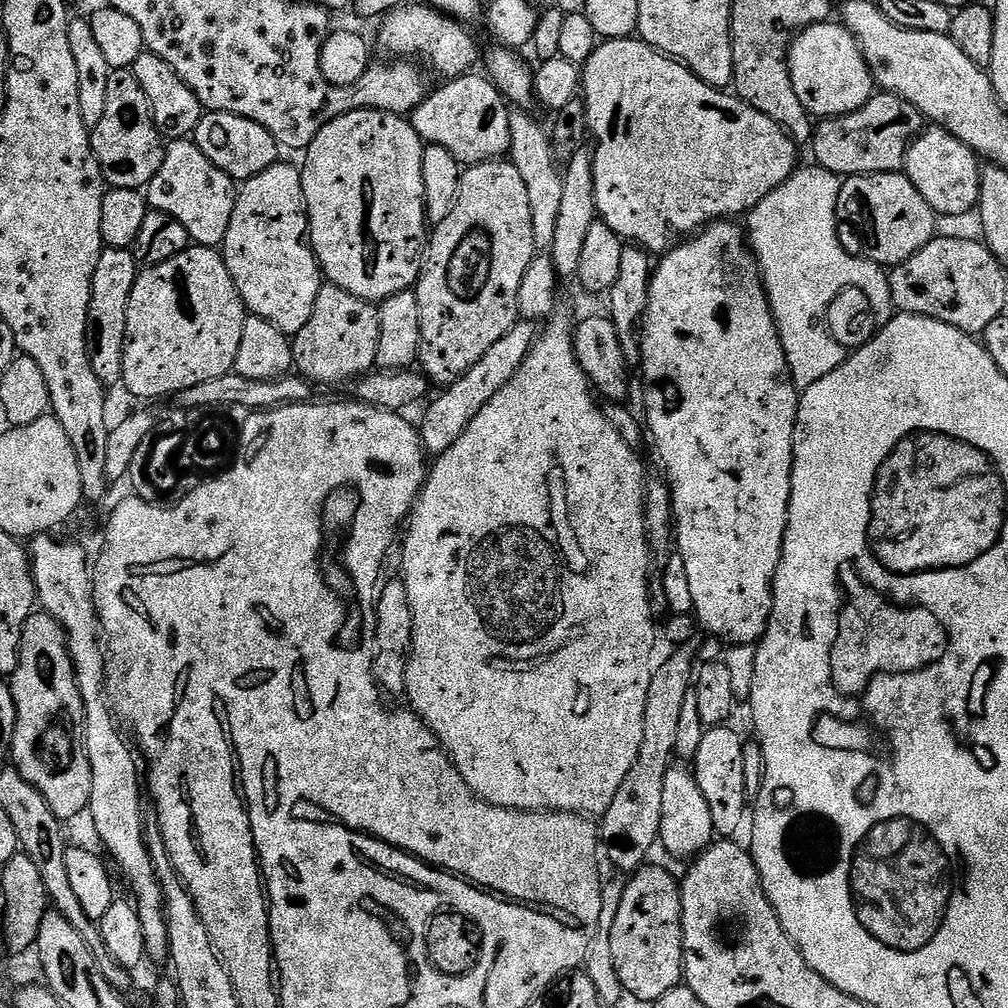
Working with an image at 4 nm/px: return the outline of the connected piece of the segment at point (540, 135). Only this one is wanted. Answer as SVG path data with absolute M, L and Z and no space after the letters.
M524 110L509 111L510 118L510 159L522 174L526 185L526 195L530 197L530 218L534 222L534 242L537 249L551 249L554 242L554 229L558 223L558 213L562 203L562 172L556 155L552 152L549 133L536 120L528 117Z

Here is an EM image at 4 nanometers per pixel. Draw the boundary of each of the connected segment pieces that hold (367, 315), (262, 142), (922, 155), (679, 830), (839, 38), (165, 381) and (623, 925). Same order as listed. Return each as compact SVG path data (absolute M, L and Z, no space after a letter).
M321 283L318 290L318 298L314 298L314 314L310 314L310 322L306 322L306 326L302 326L302 330L298 330L298 334L291 337L292 341L292 362L295 371L303 376L305 380L313 385L319 384L344 384L355 382L371 373L376 368L376 355L378 354L378 334L380 333L380 309L375 303L363 300L362 298L354 298L354 294L346 294L346 290L342 290L342 286L334 286L333 284Z
M205 111L201 115L194 133L196 145L222 170L228 177L237 182L254 178L254 174L262 174L270 166L278 163L278 145L275 138L266 130L266 126L258 126L258 122L250 122L250 118L235 116L229 112Z
M925 127L924 131L908 146L903 173L908 181L926 198L937 217L964 216L980 202L981 161L972 149L967 148L954 134L944 128Z
M673 763L666 770L666 782L662 782L662 822L659 847L665 848L676 860L691 861L713 843L717 835L714 818L710 818L710 805L702 790L698 790L695 771L683 763Z
M840 22L811 24L810 27L796 33L788 50L788 69L790 82L794 82L794 94L798 94L802 106L806 106L806 110L813 118L845 116L866 106L868 99L874 95L874 81L858 42Z
M190 246L182 254L170 258L170 262L162 262L162 266L145 268L137 275L134 290L130 294L130 306L126 314L126 338L124 339L124 378L123 387L128 387L132 396L141 396L144 400L156 400L159 396L175 397L178 392L190 390L190 386L198 386L202 382L210 382L210 378L222 378L233 371L238 358L238 346L242 342L242 326L246 319L246 309L238 290L234 286L234 278L230 278L230 270L226 270L223 255L215 248Z
M651 866L631 873L624 885L618 918L614 918L614 930L610 930L610 951L614 954L614 970L618 970L618 978L629 997L651 1002L681 983L684 947L677 877L672 877L664 868Z

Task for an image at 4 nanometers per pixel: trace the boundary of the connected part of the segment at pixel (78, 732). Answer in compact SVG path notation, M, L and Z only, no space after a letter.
M43 610L33 611L31 618L29 618L26 622L26 626L22 630L20 661L16 667L16 671L13 672L10 677L10 683L12 685L12 697L16 703L16 732L12 735L11 763L20 771L22 778L26 778L26 782L30 782L30 786L34 786L34 790L38 790L38 794L42 794L42 798L46 798L46 806L50 806L50 810L61 822L68 822L68 820L74 819L75 816L83 817L90 802L90 782L92 781L90 762L88 761L88 755L84 749L84 703L78 694L76 675L74 674L72 659L68 653L68 639L64 633L64 627Z

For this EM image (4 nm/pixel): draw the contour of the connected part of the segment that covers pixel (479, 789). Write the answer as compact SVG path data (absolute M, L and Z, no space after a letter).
M564 328L543 329L542 335L532 345L530 354L522 362L522 366L478 410L474 422L466 426L462 438L450 446L442 455L435 457L430 471L425 479L424 487L420 489L419 497L410 513L410 523L407 525L408 533L404 536L404 553L400 556L400 568L406 590L410 594L410 610L414 614L414 630L412 631L412 653L408 656L408 669L406 670L406 700L409 700L411 711L415 712L427 724L428 729L440 740L440 747L448 753L454 766L462 774L466 786L474 790L476 796L481 796L488 804L499 808L513 808L519 812L572 812L575 816L585 818L599 818L610 810L610 802L614 802L614 794L618 794L618 786L626 782L626 774L630 774L630 766L638 758L638 750L642 750L642 722L646 722L646 694L650 694L650 682L654 671L652 664L652 647L658 640L658 628L652 625L654 609L652 599L648 596L648 581L650 579L650 553L648 539L646 538L646 522L644 521L644 464L636 457L637 453L626 442L622 442L622 434L614 430L612 423L604 417L604 409L598 403L593 389L590 387L586 374L578 366L578 358L574 354L572 345L572 332Z

